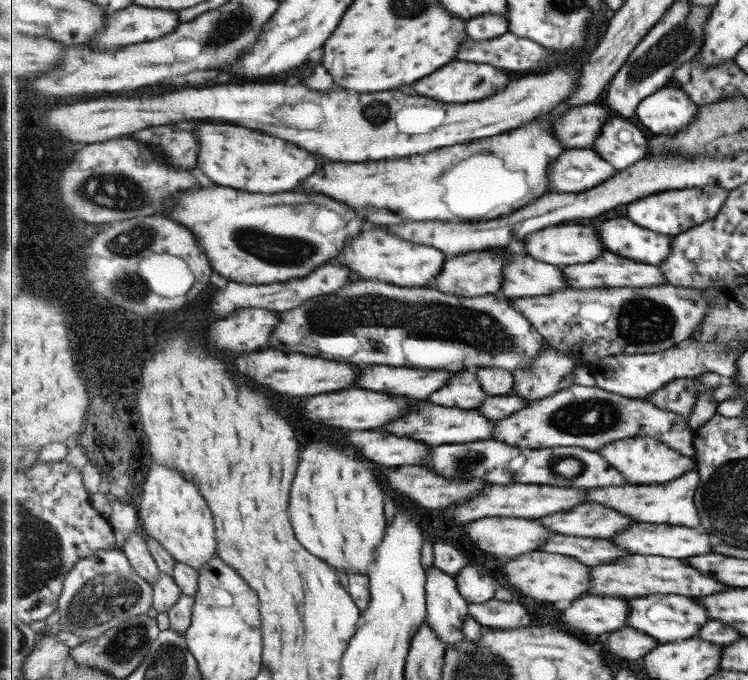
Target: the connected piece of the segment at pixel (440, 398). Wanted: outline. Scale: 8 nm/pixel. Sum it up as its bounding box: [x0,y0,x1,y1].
[428,371,489,410]

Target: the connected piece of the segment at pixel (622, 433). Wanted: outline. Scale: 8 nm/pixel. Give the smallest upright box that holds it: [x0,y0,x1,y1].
[494,385,697,456]

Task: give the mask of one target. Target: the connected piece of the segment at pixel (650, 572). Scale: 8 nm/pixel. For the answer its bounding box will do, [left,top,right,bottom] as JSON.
[591,556,727,598]

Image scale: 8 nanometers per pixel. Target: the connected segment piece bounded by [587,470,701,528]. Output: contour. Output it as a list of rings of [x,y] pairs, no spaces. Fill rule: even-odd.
[[[695,470],[682,474],[677,480],[660,485],[609,486],[609,488],[601,488],[601,490],[591,490],[587,500],[611,506],[611,508],[619,510],[621,514],[633,516],[637,522],[698,528],[701,517],[700,511],[697,510],[695,496],[699,485],[700,474]]]

